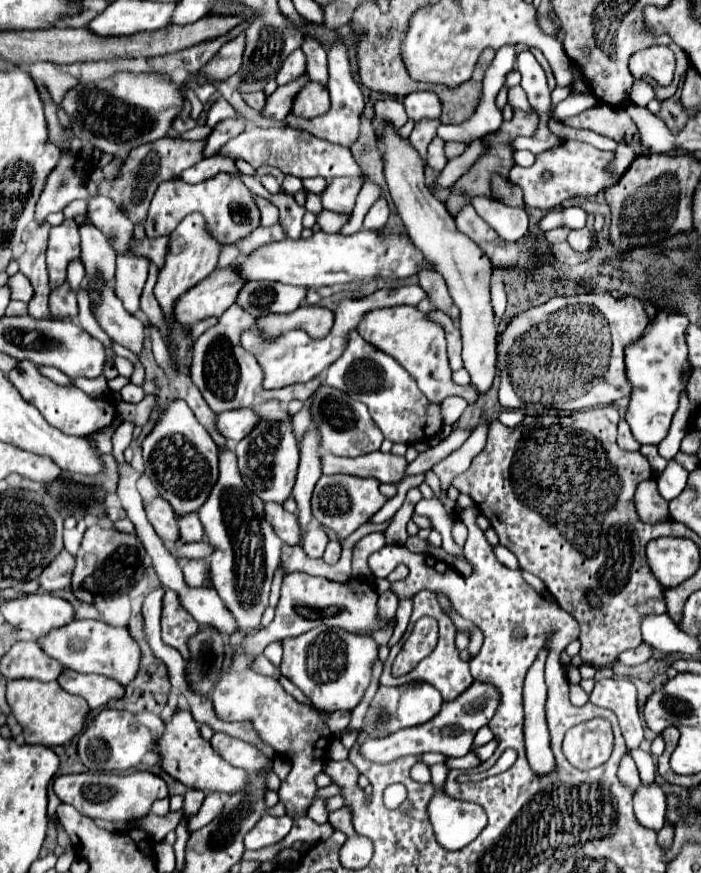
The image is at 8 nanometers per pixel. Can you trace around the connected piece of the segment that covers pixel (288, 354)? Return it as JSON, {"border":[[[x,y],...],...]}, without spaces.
{"border":[[[404,285],[404,287],[396,287],[396,289],[380,289],[364,299],[344,299],[338,305],[338,315],[334,321],[334,327],[330,331],[330,335],[326,339],[314,341],[306,331],[300,329],[292,329],[282,333],[280,337],[274,339],[266,339],[262,335],[262,331],[246,331],[242,335],[242,347],[246,347],[246,351],[252,351],[264,371],[264,389],[280,389],[286,385],[294,385],[294,383],[304,383],[310,381],[318,375],[322,375],[330,363],[334,363],[338,359],[338,355],[342,355],[342,351],[346,349],[346,331],[356,329],[362,315],[374,307],[392,307],[392,305],[418,305],[422,299],[426,299],[426,291],[420,285]]]}

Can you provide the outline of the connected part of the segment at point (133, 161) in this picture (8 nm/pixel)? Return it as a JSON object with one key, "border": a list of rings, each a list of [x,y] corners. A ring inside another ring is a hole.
{"border":[[[164,137],[164,139],[146,143],[142,147],[136,147],[134,151],[130,151],[128,157],[126,157],[126,165],[122,167],[122,175],[114,185],[110,185],[104,179],[104,173],[100,171],[100,167],[96,167],[92,171],[90,181],[98,183],[100,193],[108,195],[112,201],[116,201],[120,205],[120,209],[126,211],[134,223],[144,223],[146,221],[146,211],[148,211],[148,205],[152,201],[152,195],[154,195],[156,187],[162,181],[180,177],[180,173],[184,169],[194,167],[196,163],[200,163],[202,157],[204,157],[204,147],[206,147],[204,139],[202,141],[184,141],[184,139],[168,139],[168,137]]]}

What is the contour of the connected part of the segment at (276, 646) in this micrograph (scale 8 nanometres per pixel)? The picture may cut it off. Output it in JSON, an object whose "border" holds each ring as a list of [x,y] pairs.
{"border":[[[273,642],[266,647],[263,655],[270,660],[274,665],[279,666],[282,659],[282,645],[281,642]]]}

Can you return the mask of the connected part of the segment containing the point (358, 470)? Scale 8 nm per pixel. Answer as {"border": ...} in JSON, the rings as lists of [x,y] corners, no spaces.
{"border":[[[374,451],[360,457],[336,457],[330,453],[324,453],[322,457],[322,471],[324,475],[332,473],[346,473],[346,475],[358,475],[358,477],[376,477],[382,483],[398,483],[404,477],[404,471],[408,467],[408,461],[404,457]]]}

